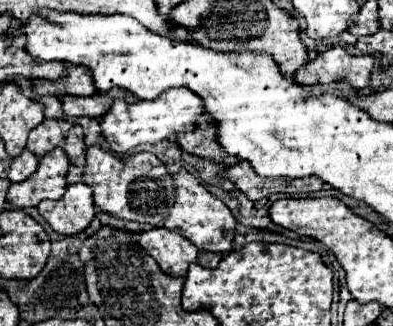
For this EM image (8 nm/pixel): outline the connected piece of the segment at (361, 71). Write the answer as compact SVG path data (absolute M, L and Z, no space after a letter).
M332 47L320 53L310 63L306 63L306 67L298 69L294 81L300 85L314 85L346 79L352 87L364 89L370 85L372 69L374 69L372 55L350 55L342 47Z

